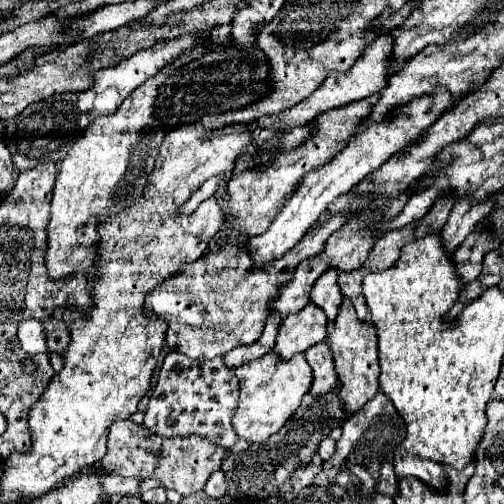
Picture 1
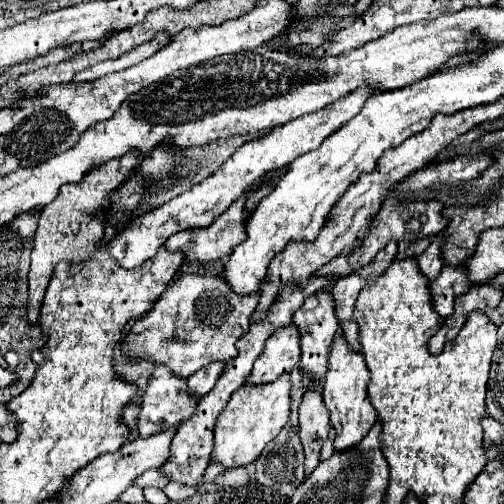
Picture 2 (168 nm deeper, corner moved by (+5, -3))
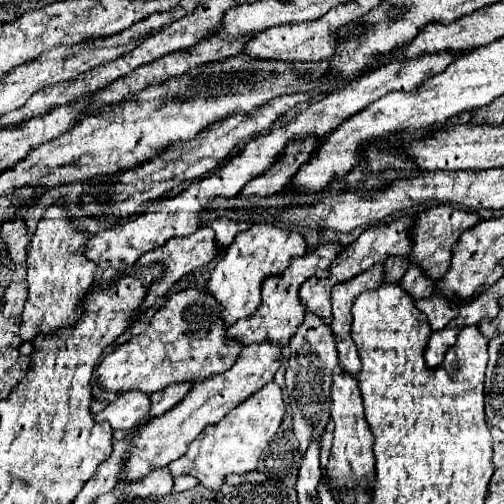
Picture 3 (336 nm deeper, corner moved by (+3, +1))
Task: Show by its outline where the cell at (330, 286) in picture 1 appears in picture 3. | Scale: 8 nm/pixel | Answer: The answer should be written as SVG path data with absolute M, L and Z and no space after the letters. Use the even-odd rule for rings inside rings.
M305 312L303 324L299 326L299 332L295 332L295 336L291 338L289 348L291 348L291 356L285 372L285 382L287 382L289 404L293 410L293 430L301 444L299 450L303 454L309 446L309 440L321 436L325 424L329 422L329 412L331 412L329 390L331 390L331 380L337 370L339 358L337 358L335 336L331 332L331 326L325 324L325 320L319 320L319 316L311 316L311 312Z

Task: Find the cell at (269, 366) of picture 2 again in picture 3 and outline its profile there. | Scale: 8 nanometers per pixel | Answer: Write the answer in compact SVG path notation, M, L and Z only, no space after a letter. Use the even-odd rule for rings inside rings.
M251 344L243 348L239 360L227 372L211 376L211 380L195 382L191 392L175 408L171 408L171 412L155 416L155 420L149 420L143 428L139 428L139 432L135 432L135 440L131 440L131 448L127 448L127 468L123 468L121 480L135 480L135 476L145 476L151 468L163 468L183 456L205 426L219 422L247 396L271 382L281 362L283 354L279 344Z

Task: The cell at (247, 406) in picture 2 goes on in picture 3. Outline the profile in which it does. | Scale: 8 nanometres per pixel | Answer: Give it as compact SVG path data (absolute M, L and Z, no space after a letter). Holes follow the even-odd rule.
M269 382L261 390L251 394L247 400L243 400L237 408L233 408L227 416L223 416L223 420L207 426L197 436L197 440L189 444L189 450L181 458L171 462L167 468L171 468L173 478L181 474L191 474L203 486L217 492L227 474L233 472L243 474L257 468L257 460L265 450L265 446L269 444L269 440L277 434L283 416L285 416L283 392L275 382Z

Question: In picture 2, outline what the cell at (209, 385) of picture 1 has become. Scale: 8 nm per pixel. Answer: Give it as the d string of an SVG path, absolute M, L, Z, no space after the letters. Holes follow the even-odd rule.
M157 366L149 376L149 384L141 400L141 412L137 416L137 432L141 438L145 438L161 432L161 428L179 426L179 422L185 422L193 414L195 406L197 400L193 400L193 396L185 392L185 380L177 380L175 376L169 376L169 368Z

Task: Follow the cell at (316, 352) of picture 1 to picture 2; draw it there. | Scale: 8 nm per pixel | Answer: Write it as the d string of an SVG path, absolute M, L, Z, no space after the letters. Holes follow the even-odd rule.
M311 384L303 394L299 406L299 438L305 450L305 472L311 474L319 464L321 444L327 440L331 430L329 410L321 400L321 386Z

